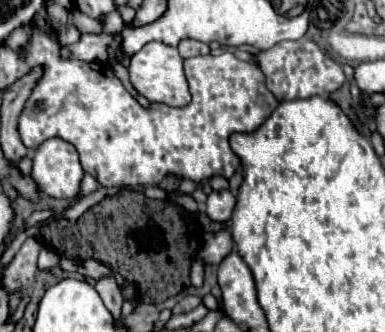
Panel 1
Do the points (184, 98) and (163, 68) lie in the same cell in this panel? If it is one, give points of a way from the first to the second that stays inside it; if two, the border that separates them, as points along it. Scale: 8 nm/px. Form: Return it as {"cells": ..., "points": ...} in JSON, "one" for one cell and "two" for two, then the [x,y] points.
{"cells":"one","points":[[176,82]]}

